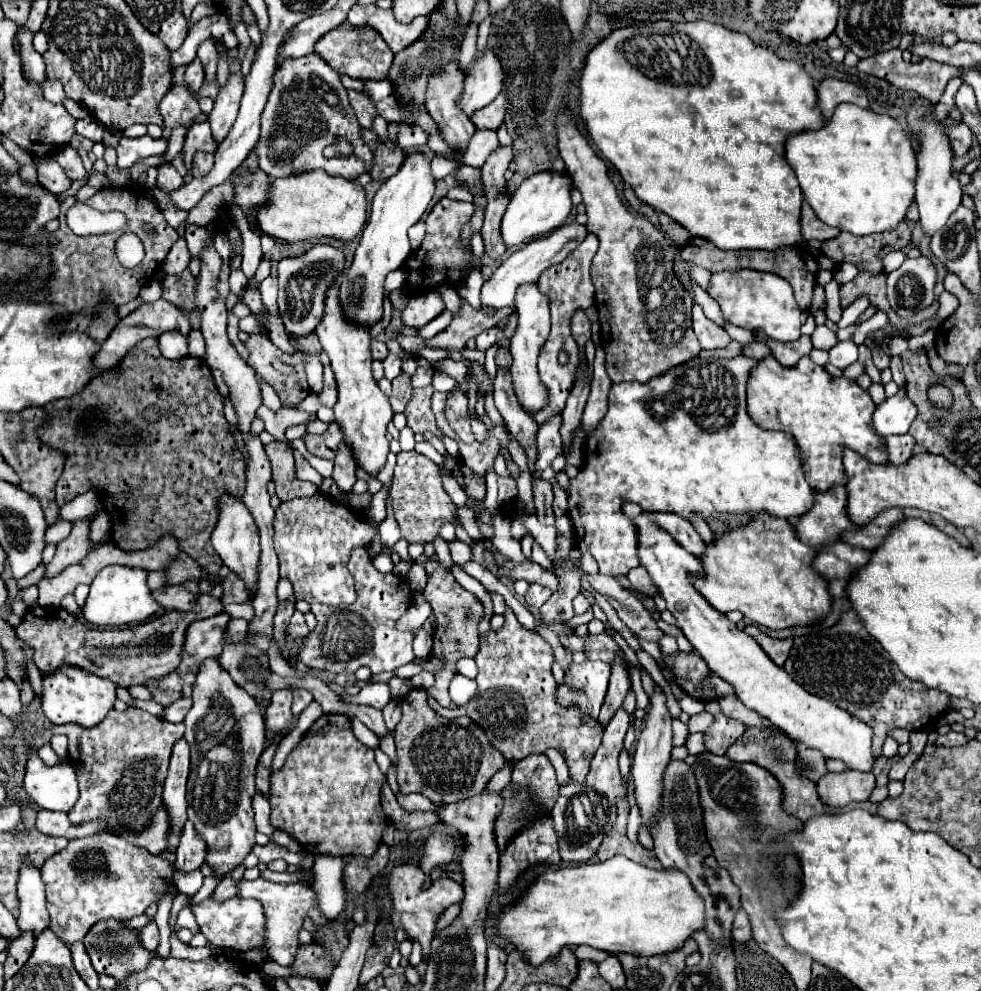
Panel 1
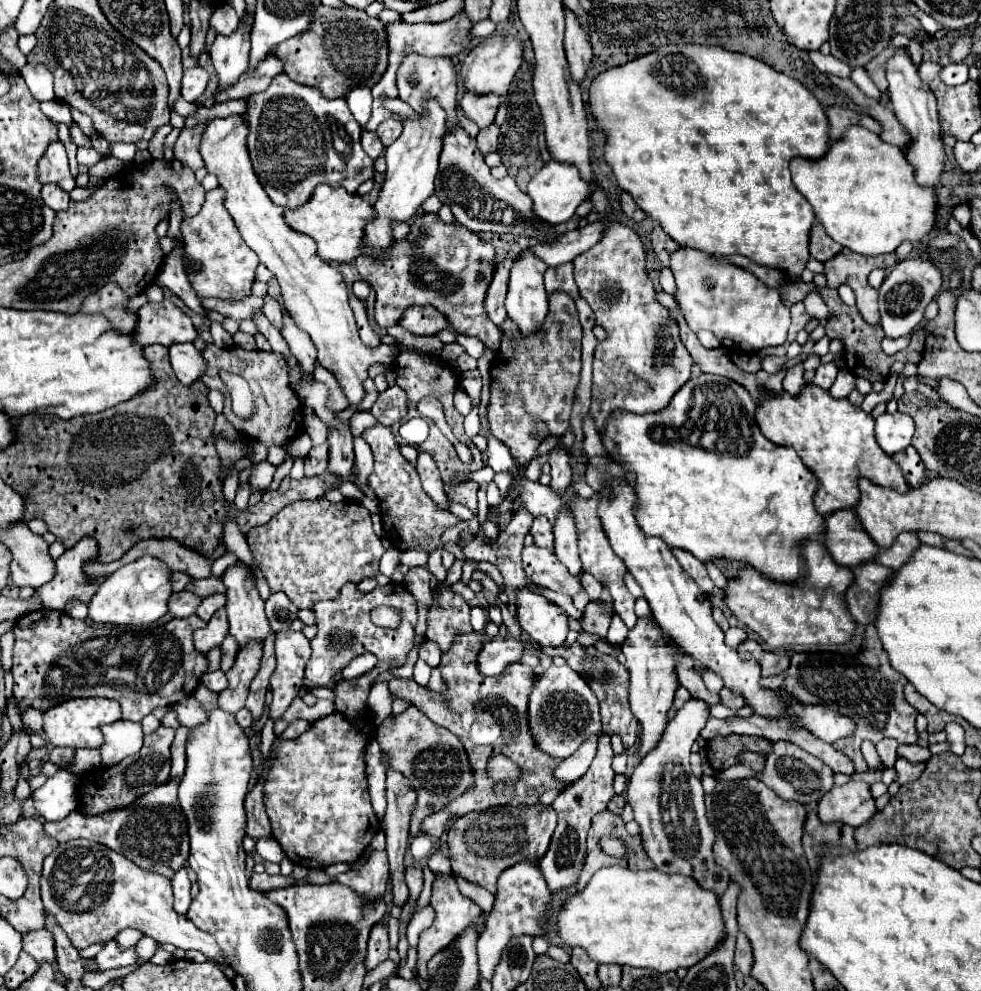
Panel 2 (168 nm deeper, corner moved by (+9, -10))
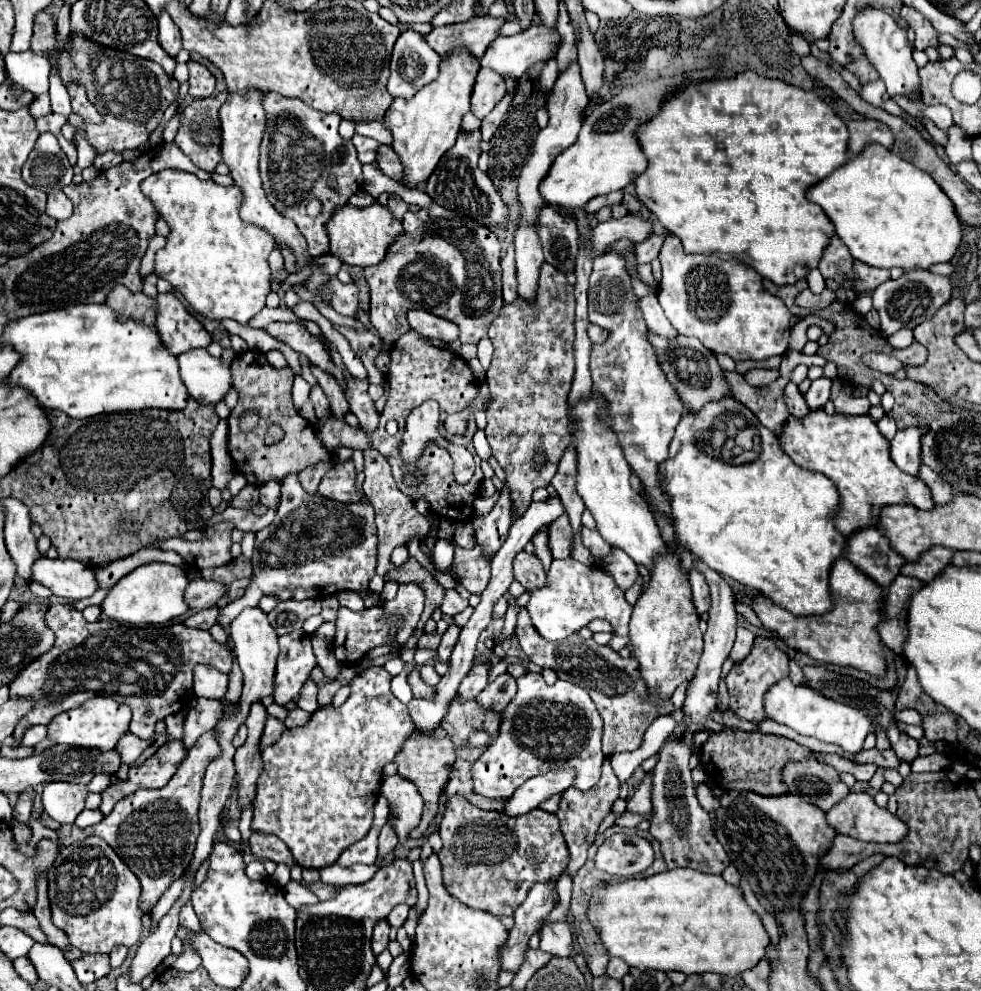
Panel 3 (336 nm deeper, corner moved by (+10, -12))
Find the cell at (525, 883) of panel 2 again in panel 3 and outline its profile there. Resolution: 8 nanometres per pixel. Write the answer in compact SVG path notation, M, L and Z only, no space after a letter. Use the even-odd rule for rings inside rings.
M566 923L546 925L540 931L540 949L554 957L572 955L572 929Z

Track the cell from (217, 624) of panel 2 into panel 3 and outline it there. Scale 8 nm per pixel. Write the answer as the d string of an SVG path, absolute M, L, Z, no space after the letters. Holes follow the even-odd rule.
M288 475L282 483L282 499L276 511L274 521L256 533L256 547L252 557L252 585L246 589L246 595L228 603L220 609L218 623L228 629L230 621L246 607L256 607L262 595L278 595L280 599L326 599L338 591L366 591L368 581L374 577L376 567L376 523L374 509L368 503L338 503L322 495L308 495L298 479L298 475Z

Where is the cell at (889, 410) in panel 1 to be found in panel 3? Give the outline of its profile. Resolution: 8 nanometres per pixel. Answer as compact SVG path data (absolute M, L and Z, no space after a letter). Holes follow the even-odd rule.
M908 427L908 429L900 429L896 437L890 441L892 461L898 465L900 471L908 475L918 475L918 469L922 465L920 437L922 431L918 427Z

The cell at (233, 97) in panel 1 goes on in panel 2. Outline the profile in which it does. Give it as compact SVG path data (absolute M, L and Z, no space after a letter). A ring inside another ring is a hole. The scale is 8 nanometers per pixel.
M243 15L239 29L231 35L219 35L211 47L211 61L215 65L219 85L217 91L207 97L203 103L205 107L215 105L215 95L219 91L225 91L227 87L233 87L249 67L249 25L247 25L247 15Z

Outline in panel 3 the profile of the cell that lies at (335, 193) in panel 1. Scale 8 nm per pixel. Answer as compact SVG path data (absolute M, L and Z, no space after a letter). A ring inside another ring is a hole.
M374 203L364 209L344 205L342 209L338 209L338 213L334 213L326 229L330 235L330 253L340 257L342 263L358 267L378 265L384 259L388 247L398 239L398 235L402 235L402 223L392 215L388 205L380 203Z

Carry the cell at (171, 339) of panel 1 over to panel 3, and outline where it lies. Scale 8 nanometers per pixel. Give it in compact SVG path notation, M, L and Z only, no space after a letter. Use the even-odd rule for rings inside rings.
M192 349L178 355L180 377L188 387L190 397L200 405L220 403L232 389L230 363L222 363L206 349Z

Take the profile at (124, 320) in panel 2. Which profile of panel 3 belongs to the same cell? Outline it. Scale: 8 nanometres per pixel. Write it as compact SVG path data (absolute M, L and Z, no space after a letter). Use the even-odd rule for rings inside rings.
M116 285L110 291L106 305L112 307L122 319L136 319L146 325L156 321L156 299L144 295L142 291L134 293L124 285Z

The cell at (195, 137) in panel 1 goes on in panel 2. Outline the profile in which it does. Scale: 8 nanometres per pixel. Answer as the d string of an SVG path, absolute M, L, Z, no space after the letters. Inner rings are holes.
M239 115L213 119L203 131L199 153L205 161L207 171L217 175L219 187L227 193L225 209L231 213L243 241L277 277L287 311L293 315L297 327L303 329L315 343L317 361L337 377L349 405L357 407L365 397L363 381L367 379L367 369L377 363L393 363L397 345L379 345L373 349L361 343L355 317L347 301L349 291L345 281L341 279L341 273L335 269L335 265L319 259L317 245L311 237L287 227L287 223L283 221L283 207L271 203L257 175L253 173L245 141L247 133L247 121L243 121Z

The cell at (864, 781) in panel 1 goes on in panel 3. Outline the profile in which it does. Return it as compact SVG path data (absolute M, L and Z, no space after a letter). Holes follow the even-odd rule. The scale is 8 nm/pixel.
M850 793L844 801L834 805L834 809L830 809L826 813L826 821L838 833L856 837L860 841L870 841L870 843L898 843L908 833L908 825L904 821L900 821L898 817L894 817L888 809L878 807L868 793Z

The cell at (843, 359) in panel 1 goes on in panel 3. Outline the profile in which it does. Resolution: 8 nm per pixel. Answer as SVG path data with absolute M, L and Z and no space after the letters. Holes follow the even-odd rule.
M820 377L820 379L812 381L808 393L804 395L810 411L822 409L828 403L828 399L830 399L830 385L832 385L832 381L826 379L826 377Z

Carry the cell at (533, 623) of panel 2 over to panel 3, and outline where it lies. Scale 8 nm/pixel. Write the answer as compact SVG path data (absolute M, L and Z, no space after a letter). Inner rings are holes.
M554 559L550 573L550 585L536 589L530 593L530 601L526 605L534 627L548 641L562 641L586 627L594 619L606 619L616 635L628 635L628 623L632 615L632 605L624 597L624 589L620 589L612 575L598 565L582 565L576 559Z

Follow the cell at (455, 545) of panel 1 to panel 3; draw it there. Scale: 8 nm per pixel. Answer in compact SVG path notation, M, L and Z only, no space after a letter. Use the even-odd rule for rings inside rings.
M448 589L446 591L446 597L444 597L444 603L442 603L442 613L446 615L458 615L462 613L464 609L468 607L468 601L460 597L460 593L456 589Z

